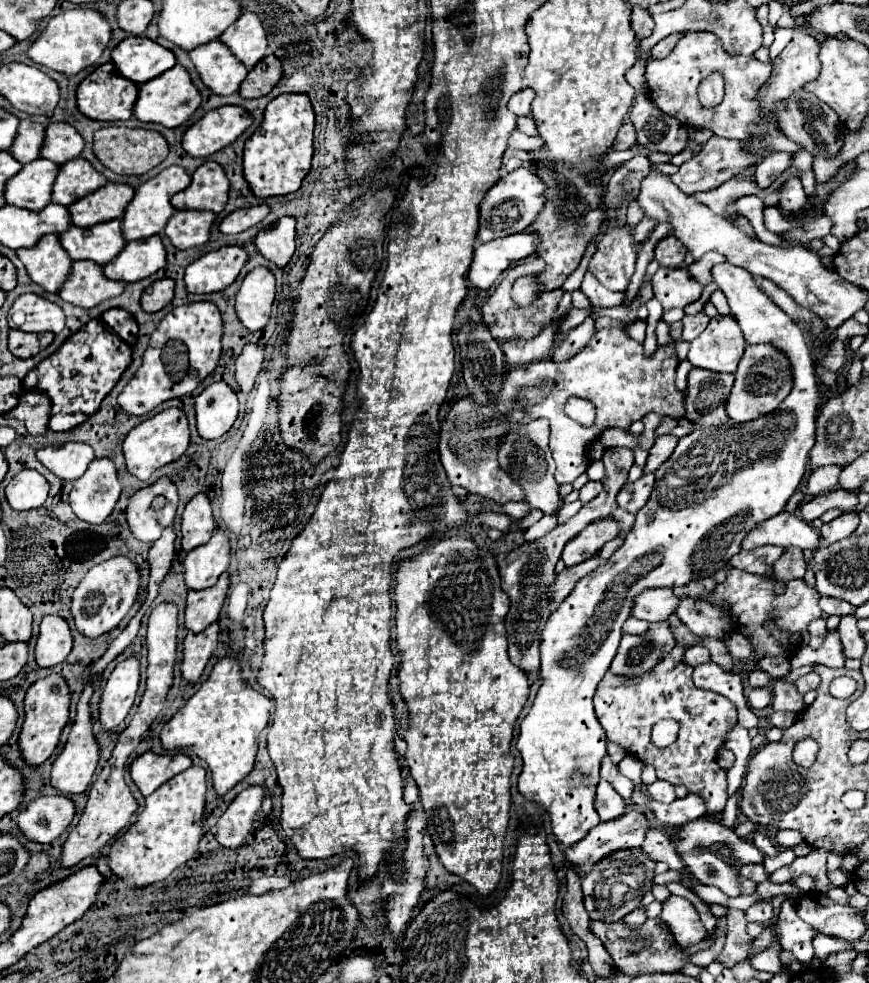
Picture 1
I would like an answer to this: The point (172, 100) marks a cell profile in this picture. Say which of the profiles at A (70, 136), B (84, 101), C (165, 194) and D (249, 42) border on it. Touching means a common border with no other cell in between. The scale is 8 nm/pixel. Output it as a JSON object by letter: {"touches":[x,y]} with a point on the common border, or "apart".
{"A":"apart","B":{"touches":[135,100]},"C":"apart","D":"apart"}

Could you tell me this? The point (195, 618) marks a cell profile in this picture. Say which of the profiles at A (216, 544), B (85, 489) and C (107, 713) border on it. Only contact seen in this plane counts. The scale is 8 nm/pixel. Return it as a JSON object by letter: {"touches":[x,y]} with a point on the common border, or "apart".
{"A":{"touches":[208,587]},"B":"apart","C":"apart"}

